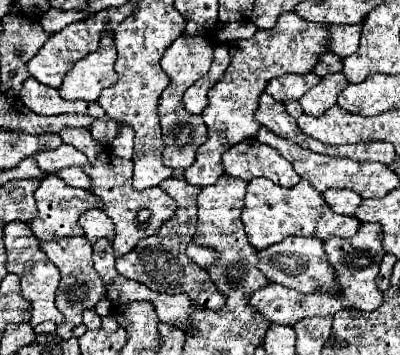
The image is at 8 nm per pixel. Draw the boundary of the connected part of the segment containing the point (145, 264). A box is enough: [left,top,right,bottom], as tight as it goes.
[116,177,224,309]

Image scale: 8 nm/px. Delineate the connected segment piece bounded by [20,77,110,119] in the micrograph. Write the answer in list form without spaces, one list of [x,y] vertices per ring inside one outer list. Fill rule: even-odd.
[[[29,77],[20,91],[22,103],[40,115],[60,115],[60,113],[82,113],[94,119],[110,119],[98,103],[90,101],[66,101],[60,97],[58,89],[46,87],[33,77]]]

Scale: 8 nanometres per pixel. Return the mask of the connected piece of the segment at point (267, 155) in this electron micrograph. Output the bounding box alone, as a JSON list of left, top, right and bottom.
[222,139,300,187]

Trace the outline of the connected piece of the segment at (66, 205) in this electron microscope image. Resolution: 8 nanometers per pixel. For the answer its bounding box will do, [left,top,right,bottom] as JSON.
[30,175,100,241]

